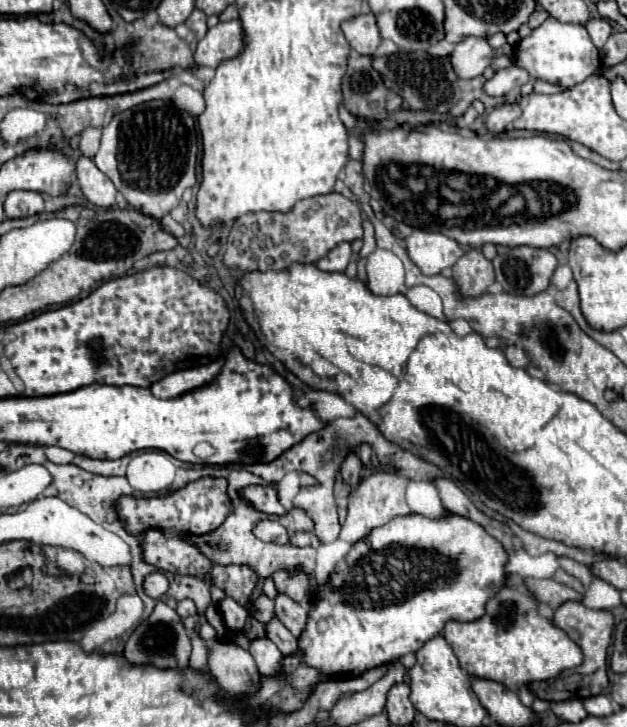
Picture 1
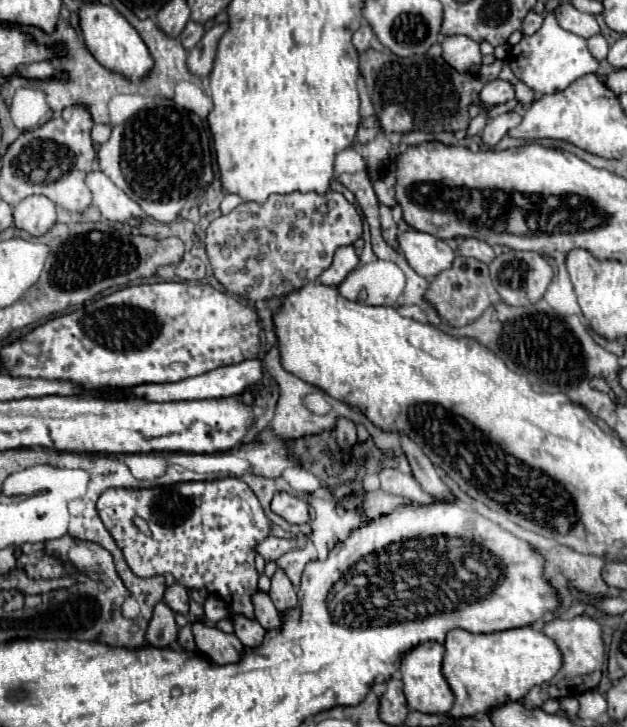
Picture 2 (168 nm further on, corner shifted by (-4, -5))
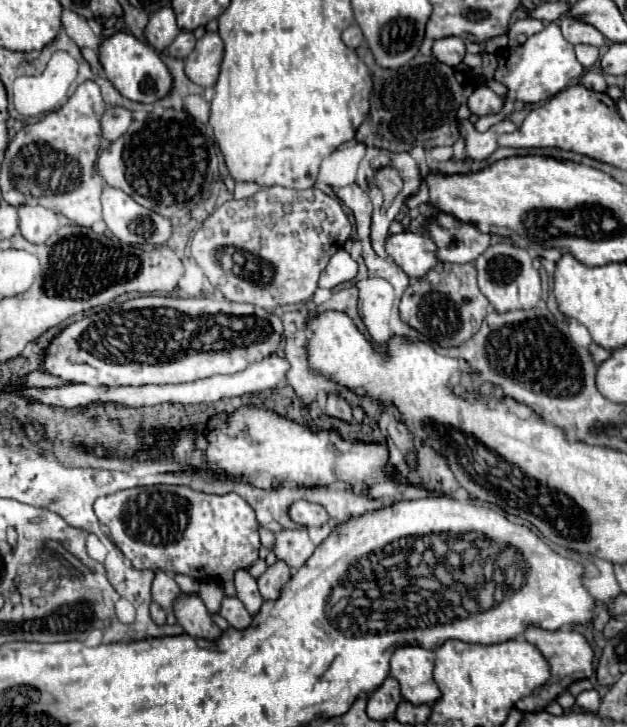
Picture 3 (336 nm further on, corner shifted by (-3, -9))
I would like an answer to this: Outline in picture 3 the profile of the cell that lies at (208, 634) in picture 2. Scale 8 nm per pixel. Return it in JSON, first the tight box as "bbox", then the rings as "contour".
{"bbox":[173,593,223,639],"contour":[[[181,593],[175,603],[173,611],[177,617],[177,623],[183,627],[183,631],[191,637],[201,637],[201,639],[217,639],[223,631],[213,623],[211,613],[207,611],[205,603],[199,599],[199,595],[189,595]]]}

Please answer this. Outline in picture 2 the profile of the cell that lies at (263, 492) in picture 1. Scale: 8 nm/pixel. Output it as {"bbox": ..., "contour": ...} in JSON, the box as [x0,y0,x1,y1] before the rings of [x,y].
{"bbox":[272,493,308,523],"contour":[[[276,493],[272,503],[272,511],[280,517],[284,517],[288,523],[308,523],[308,501],[290,493]]]}

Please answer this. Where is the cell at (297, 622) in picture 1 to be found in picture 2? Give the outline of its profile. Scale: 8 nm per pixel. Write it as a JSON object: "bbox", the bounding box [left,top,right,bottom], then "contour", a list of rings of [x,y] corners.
{"bbox":[268,569,298,613],"contour":[[[280,569],[272,577],[272,587],[270,587],[268,595],[270,595],[274,607],[280,613],[296,607],[296,603],[298,603],[298,591],[296,591],[296,587],[288,581],[288,577]]]}

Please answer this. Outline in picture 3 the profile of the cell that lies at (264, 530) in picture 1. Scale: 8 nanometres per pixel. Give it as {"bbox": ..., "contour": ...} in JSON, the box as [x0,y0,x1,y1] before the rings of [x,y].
{"bbox":[95,485,259,597],"contour":[[[153,485],[153,487],[133,487],[123,489],[113,495],[99,497],[95,501],[95,515],[101,523],[111,529],[113,543],[121,549],[121,553],[133,563],[135,569],[163,569],[167,573],[183,573],[197,581],[219,579],[225,589],[225,595],[233,597],[233,573],[237,569],[249,569],[251,563],[259,557],[259,523],[255,519],[255,511],[235,493],[227,495],[207,495],[193,491],[189,487],[175,485]]]}

